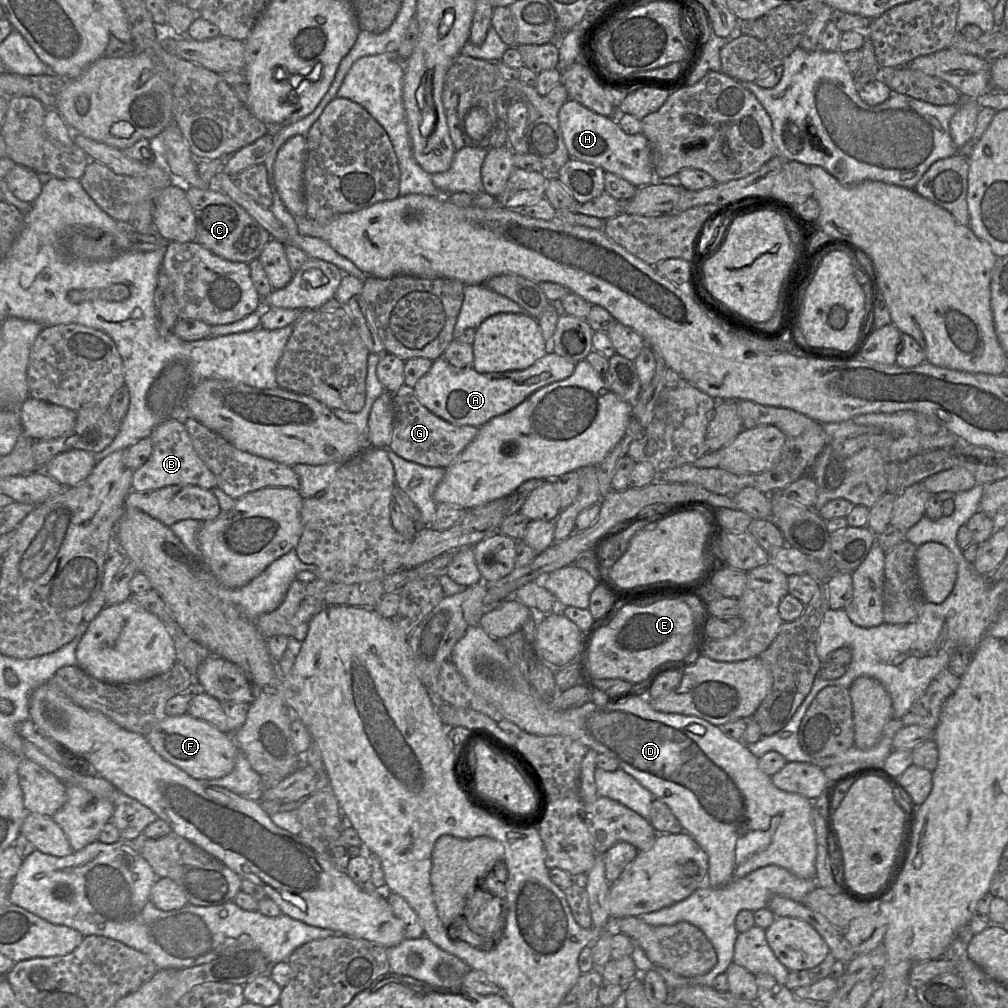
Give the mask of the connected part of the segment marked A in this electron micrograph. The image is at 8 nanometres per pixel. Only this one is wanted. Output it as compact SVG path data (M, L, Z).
M548 351L523 370L478 373L473 366L456 368L442 356L433 361L413 390L418 401L436 416L454 425L480 427L493 417L512 410L540 388L567 379L575 366L573 361Z

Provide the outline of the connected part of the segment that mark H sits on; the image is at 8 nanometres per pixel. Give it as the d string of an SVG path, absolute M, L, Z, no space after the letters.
M568 100L562 106L558 119L571 158L616 174L635 187L650 185L656 179L650 145L642 133L629 135L612 119L597 114L573 100Z

